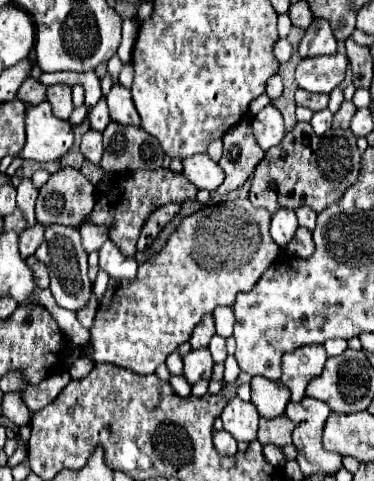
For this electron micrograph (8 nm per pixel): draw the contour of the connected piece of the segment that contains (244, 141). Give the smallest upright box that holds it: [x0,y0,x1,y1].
[210,120,264,196]

